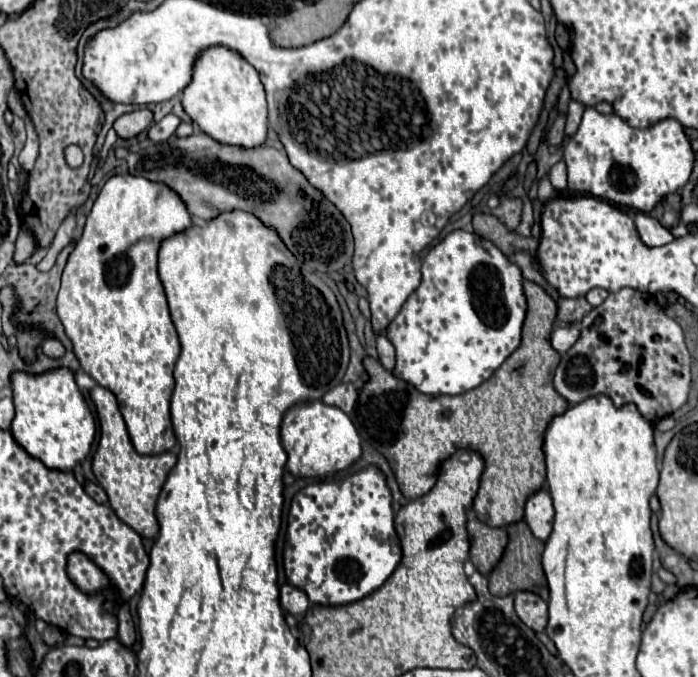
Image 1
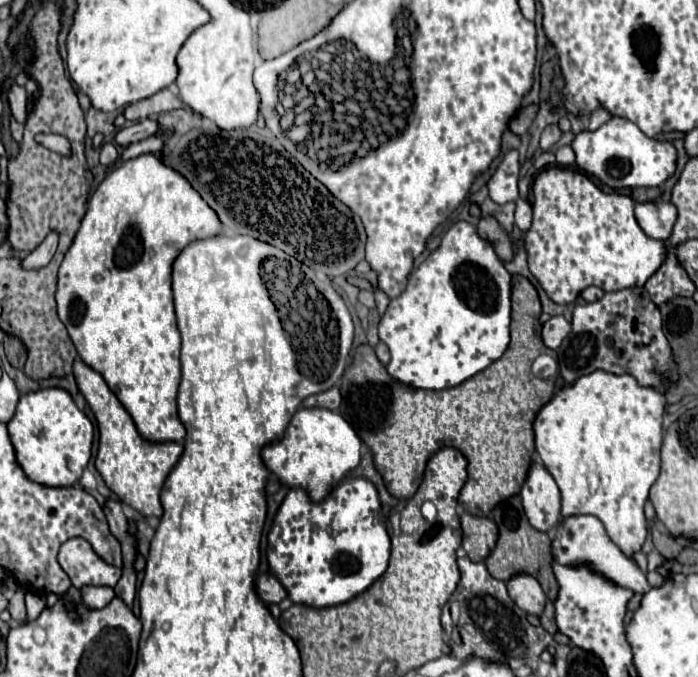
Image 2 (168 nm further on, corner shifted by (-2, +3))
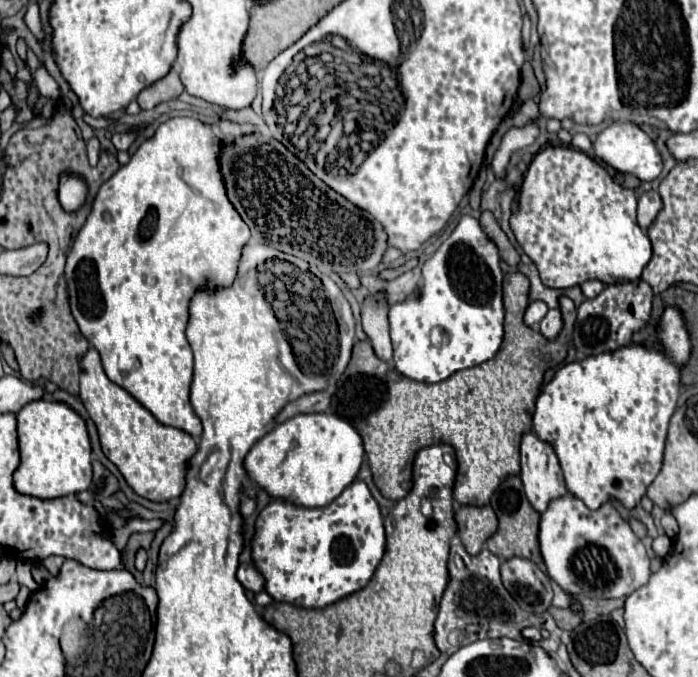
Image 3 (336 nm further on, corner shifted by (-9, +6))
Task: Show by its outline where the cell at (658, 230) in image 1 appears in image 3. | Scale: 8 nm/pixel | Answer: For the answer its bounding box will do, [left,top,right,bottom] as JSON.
[638,191,662,229]

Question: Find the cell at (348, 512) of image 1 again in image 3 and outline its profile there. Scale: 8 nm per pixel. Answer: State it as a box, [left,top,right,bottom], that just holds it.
[252,479,386,607]

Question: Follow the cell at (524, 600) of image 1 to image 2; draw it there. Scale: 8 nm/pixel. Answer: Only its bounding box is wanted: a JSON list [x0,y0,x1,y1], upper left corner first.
[507,574,547,616]

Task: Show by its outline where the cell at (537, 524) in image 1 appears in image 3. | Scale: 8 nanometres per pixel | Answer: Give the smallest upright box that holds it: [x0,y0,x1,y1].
[520,433,568,513]

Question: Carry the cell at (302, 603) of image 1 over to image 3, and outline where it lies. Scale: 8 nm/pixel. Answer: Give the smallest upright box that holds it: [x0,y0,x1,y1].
[238,563,264,593]

